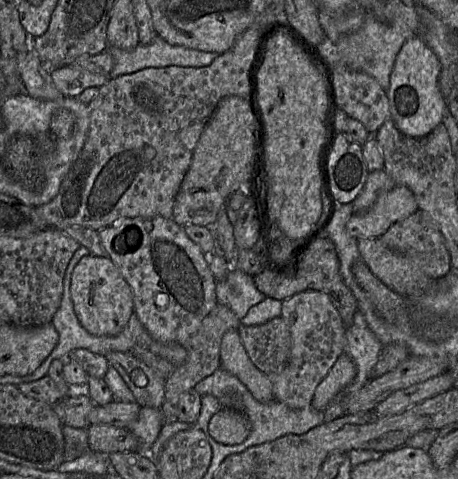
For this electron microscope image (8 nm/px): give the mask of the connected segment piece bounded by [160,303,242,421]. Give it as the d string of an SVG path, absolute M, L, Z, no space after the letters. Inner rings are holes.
M220 303L203 319L199 330L189 344L185 361L177 366L166 379L164 402L160 408L165 421L178 420L177 408L180 396L191 388L194 388L199 381L220 368L220 346L222 337L226 331L238 329L240 325L242 325L241 320L235 313L229 307Z

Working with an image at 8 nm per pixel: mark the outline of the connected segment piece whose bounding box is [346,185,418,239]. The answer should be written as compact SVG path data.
M395 185L379 195L372 206L353 213L346 224L347 232L357 238L379 238L395 222L418 210L413 192L404 185Z

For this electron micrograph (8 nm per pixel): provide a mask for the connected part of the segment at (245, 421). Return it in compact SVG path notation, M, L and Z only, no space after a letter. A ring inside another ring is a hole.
M221 407L211 417L208 429L216 441L234 445L242 443L249 436L252 424L243 412Z

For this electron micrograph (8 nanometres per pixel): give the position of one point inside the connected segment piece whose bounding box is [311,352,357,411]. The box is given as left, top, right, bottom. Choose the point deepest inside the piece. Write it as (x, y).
(342, 374)

